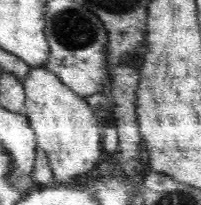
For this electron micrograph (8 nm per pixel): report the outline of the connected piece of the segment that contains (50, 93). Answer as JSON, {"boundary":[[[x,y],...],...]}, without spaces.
{"boundary":[[[43,65],[32,67],[24,79],[25,103],[24,113],[29,118],[29,123],[37,139],[37,147],[41,148],[48,157],[51,172],[53,172],[52,184],[70,184],[75,180],[86,177],[89,171],[95,169],[103,157],[102,146],[103,132],[99,126],[99,120],[95,112],[85,98],[69,89],[67,85]]]}

